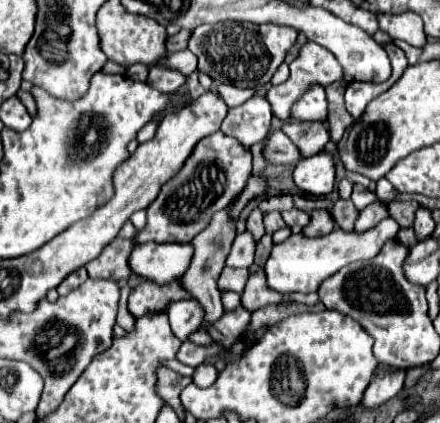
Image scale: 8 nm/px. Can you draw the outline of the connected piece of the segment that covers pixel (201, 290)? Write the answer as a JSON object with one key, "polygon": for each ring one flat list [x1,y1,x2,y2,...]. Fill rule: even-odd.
{"polygon":[[234,200,222,208,220,212,216,212,212,216,212,222,192,240,192,246,194,246,194,258,192,258,192,264,188,268,188,272,180,278,180,284,186,292,190,292,196,300,200,300,200,304,204,306,206,310,206,316,204,316,204,322,200,326,200,330,208,332,208,326,212,326,214,322,218,322,224,314,224,308,222,308,222,300,220,300,220,292,216,288,216,282,218,282,218,276,220,272,224,270,224,262,226,262,226,256,230,254,230,246,234,242,234,236,236,236,236,220,230,216,230,210,234,206]]}

